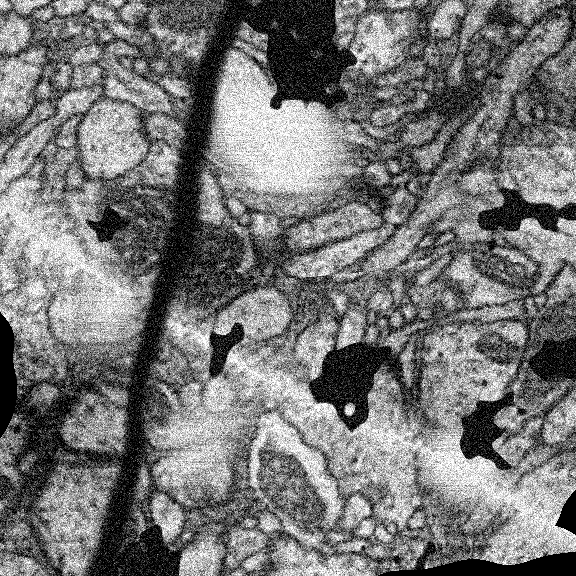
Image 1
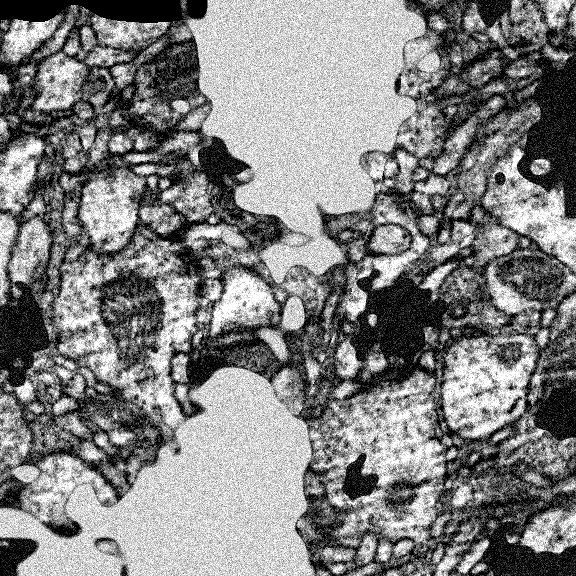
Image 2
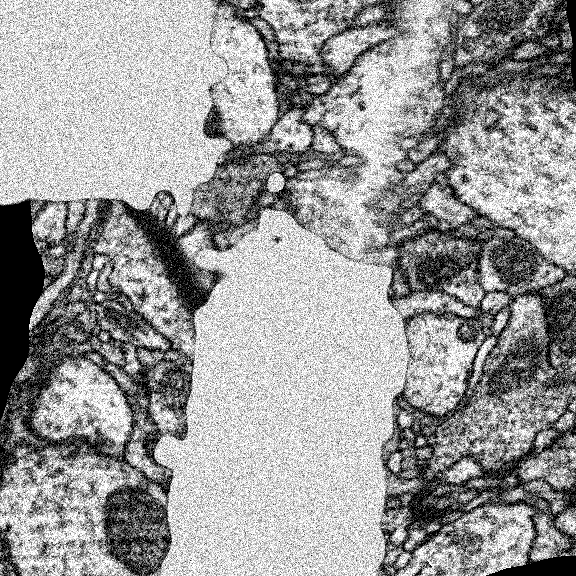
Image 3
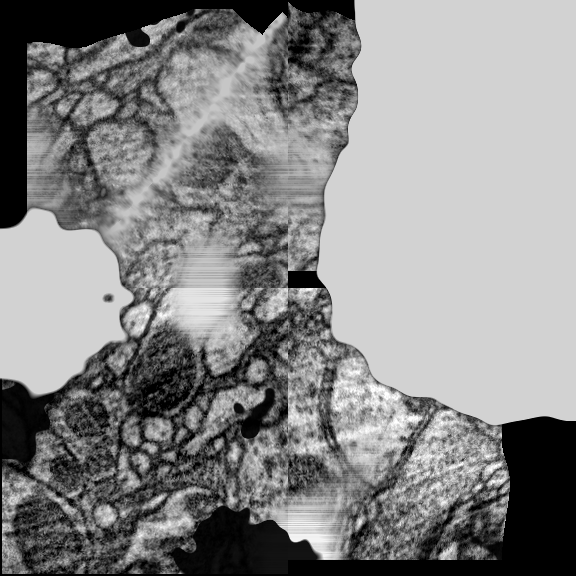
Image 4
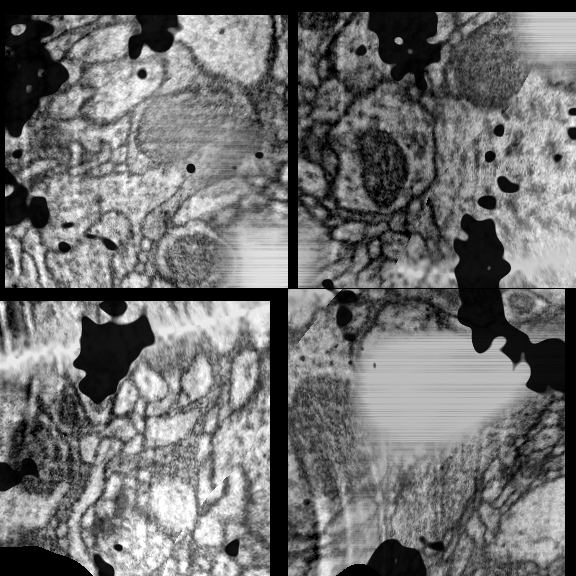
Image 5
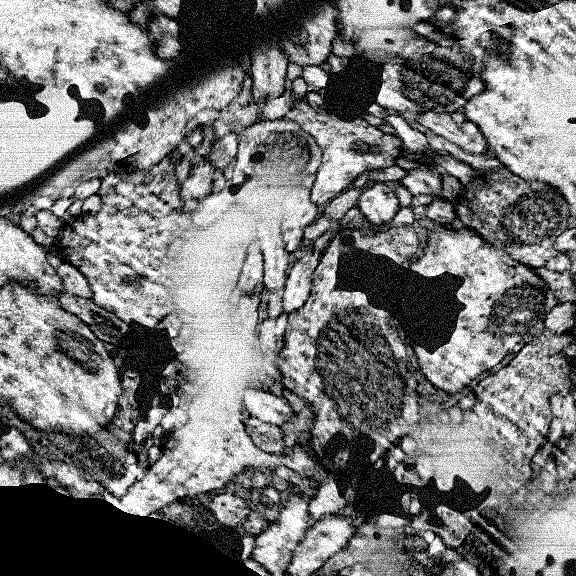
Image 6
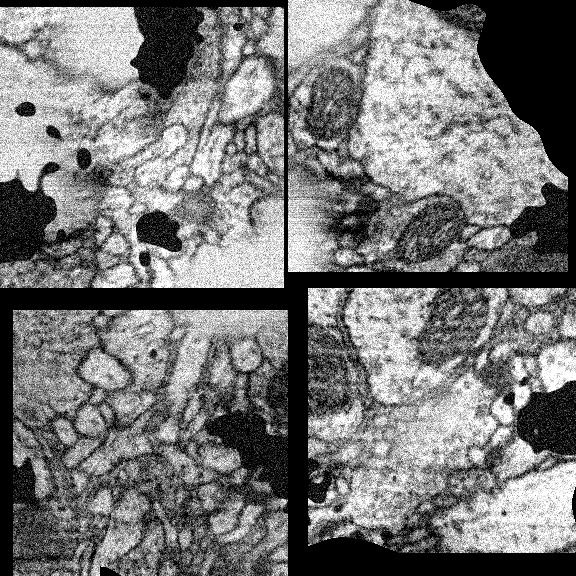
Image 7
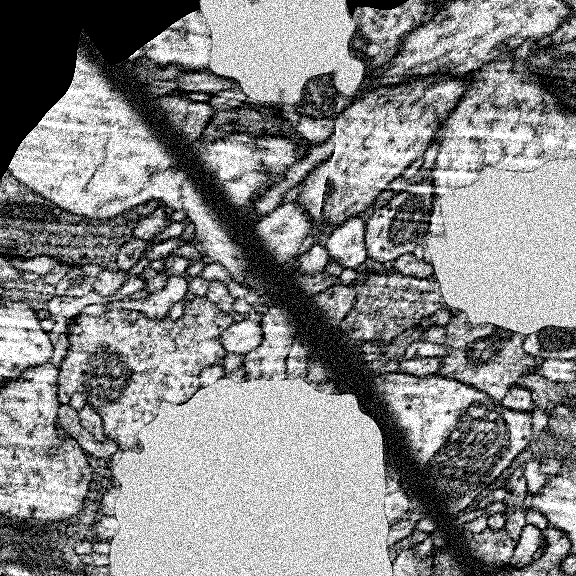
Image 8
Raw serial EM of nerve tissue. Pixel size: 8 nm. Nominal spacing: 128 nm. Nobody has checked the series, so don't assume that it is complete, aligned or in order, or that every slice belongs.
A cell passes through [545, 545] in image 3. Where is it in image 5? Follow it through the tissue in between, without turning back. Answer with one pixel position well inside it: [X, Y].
[493, 489]

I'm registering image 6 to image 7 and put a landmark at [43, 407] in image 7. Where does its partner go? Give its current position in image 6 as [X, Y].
[113, 319]

